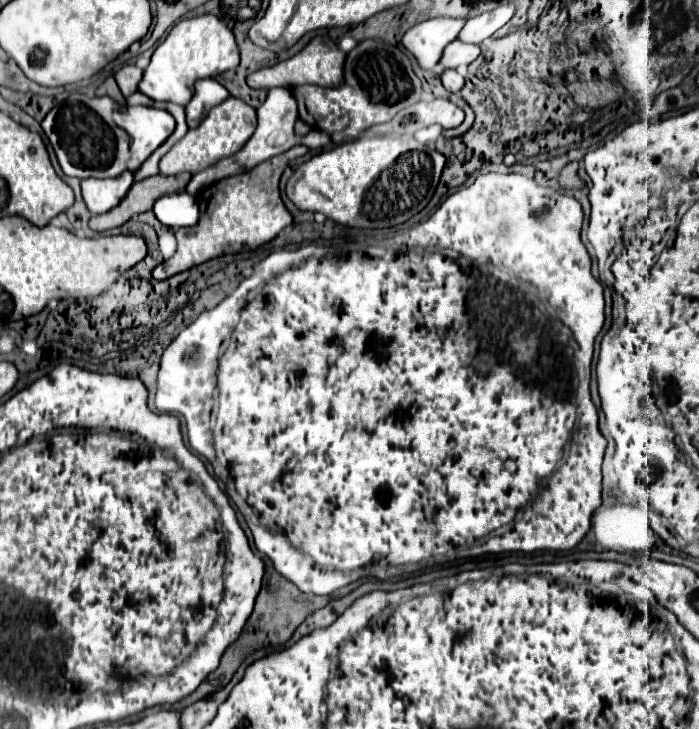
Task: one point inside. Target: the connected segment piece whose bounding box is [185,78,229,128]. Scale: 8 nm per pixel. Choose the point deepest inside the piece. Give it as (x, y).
(208, 92)

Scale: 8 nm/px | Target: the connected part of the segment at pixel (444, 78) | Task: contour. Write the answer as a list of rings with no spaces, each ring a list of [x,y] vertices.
[[[443,70],[441,74],[441,84],[449,90],[449,92],[459,92],[463,86],[463,74],[457,70]]]

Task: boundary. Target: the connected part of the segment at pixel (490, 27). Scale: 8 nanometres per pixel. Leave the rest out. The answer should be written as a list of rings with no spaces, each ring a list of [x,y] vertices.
[[[503,4],[491,12],[483,12],[475,18],[469,18],[463,30],[459,32],[459,40],[469,44],[481,44],[485,38],[495,34],[501,26],[505,26],[515,14],[513,4]]]

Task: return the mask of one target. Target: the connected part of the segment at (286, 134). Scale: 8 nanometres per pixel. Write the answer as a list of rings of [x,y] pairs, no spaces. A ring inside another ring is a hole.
[[[271,88],[265,102],[257,108],[257,128],[255,128],[253,136],[245,142],[245,146],[239,152],[235,152],[233,156],[221,158],[217,164],[197,172],[191,178],[191,182],[187,184],[187,192],[195,194],[197,190],[219,182],[221,178],[227,178],[227,176],[233,176],[233,174],[239,174],[239,172],[247,172],[249,168],[255,168],[259,162],[265,162],[271,156],[287,152],[295,144],[303,144],[307,148],[323,148],[323,146],[327,146],[331,142],[331,138],[321,130],[311,130],[311,132],[299,136],[295,132],[295,122],[297,122],[297,104],[295,104],[295,98],[291,96],[291,90],[289,88]]]

